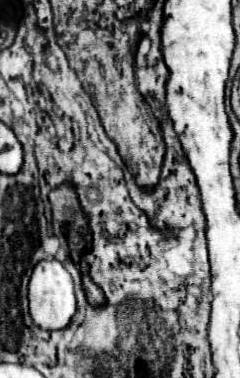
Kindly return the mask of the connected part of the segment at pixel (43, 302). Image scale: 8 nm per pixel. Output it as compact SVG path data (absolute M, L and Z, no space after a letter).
M49 258L35 266L31 274L31 282L29 282L29 310L31 310L33 322L41 330L51 332L51 330L63 330L69 326L77 310L77 300L75 300L75 290L73 290L73 278L59 260Z

